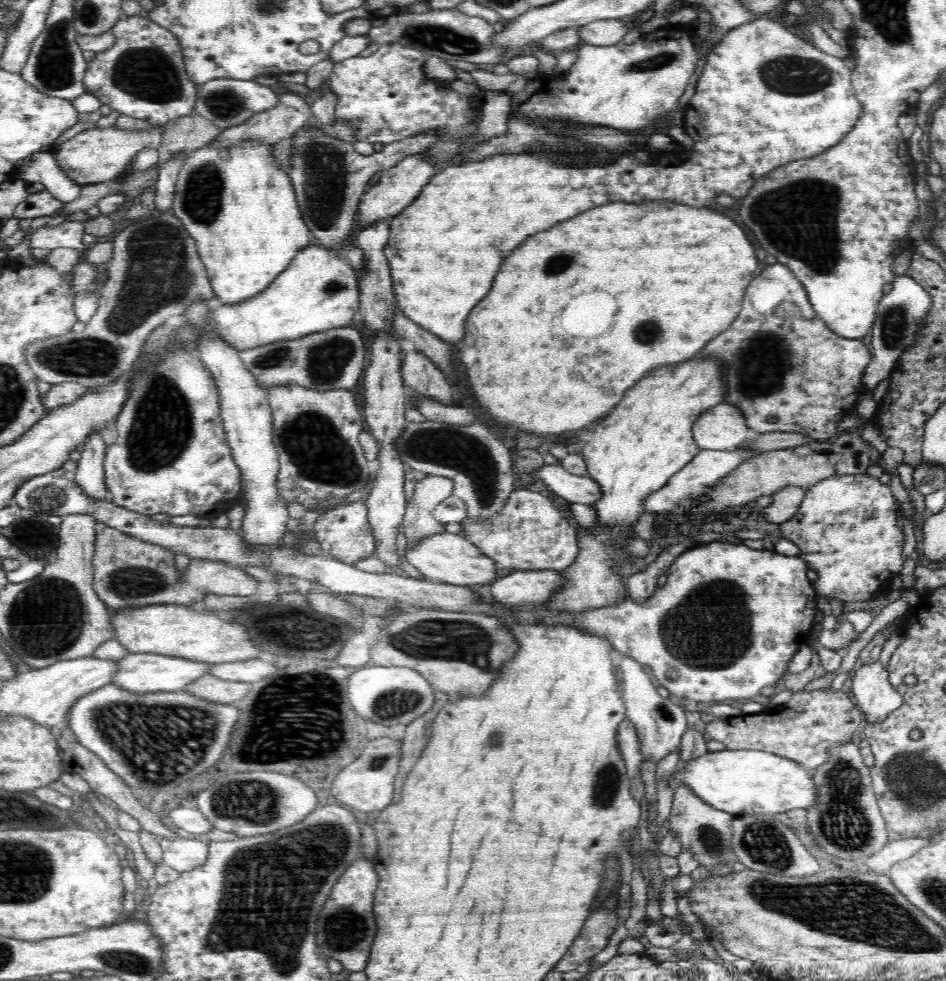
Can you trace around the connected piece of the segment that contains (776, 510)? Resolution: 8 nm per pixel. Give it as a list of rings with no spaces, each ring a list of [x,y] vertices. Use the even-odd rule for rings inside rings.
[[[786,486],[772,494],[772,504],[766,506],[759,514],[770,523],[782,525],[797,514],[802,495],[803,490],[799,486]]]

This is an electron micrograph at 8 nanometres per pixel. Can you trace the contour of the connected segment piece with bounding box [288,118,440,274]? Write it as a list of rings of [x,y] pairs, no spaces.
[[[315,118],[306,122],[291,137],[288,175],[302,218],[315,244],[344,259],[356,274],[364,274],[364,251],[358,247],[354,229],[358,220],[360,196],[368,190],[372,176],[378,171],[393,167],[405,156],[422,153],[437,142],[440,142],[438,131],[428,131],[385,144],[380,152],[363,155],[355,150],[353,143],[344,142],[320,130]]]

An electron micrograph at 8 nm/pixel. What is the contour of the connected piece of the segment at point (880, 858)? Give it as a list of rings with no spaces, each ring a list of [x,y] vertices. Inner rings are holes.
[[[900,838],[891,839],[886,846],[882,846],[880,854],[870,856],[868,858],[868,866],[872,870],[876,870],[878,874],[884,874],[884,870],[892,868],[896,862],[900,862],[902,858],[910,858],[916,854],[918,850],[922,850],[924,846],[928,846],[930,839],[927,838]]]

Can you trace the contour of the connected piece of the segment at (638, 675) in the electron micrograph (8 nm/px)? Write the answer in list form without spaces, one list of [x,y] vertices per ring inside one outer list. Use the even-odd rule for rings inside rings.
[[[614,654],[613,660],[620,670],[621,684],[623,685],[622,701],[626,705],[626,718],[636,726],[636,735],[640,739],[642,760],[650,759],[657,762],[680,747],[680,740],[688,730],[686,708],[668,702],[663,698],[656,687],[652,685],[650,671],[629,656]]]

